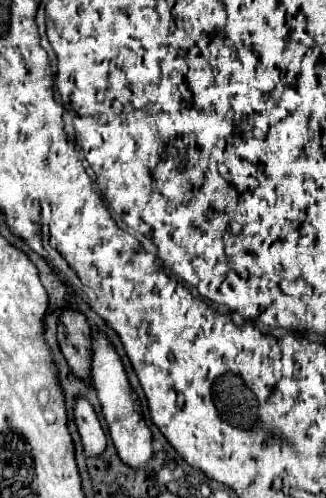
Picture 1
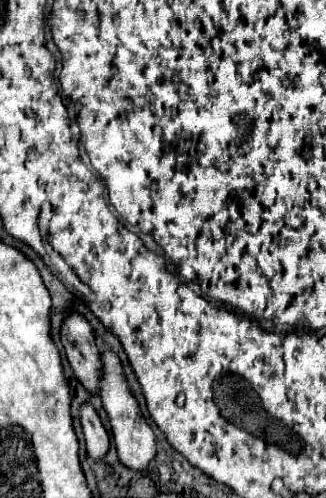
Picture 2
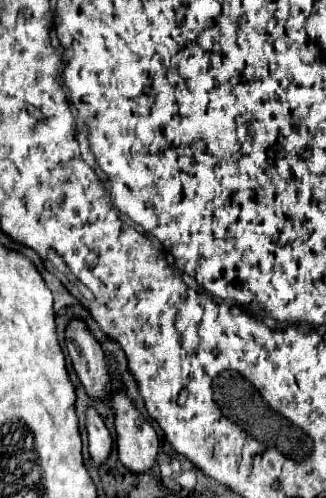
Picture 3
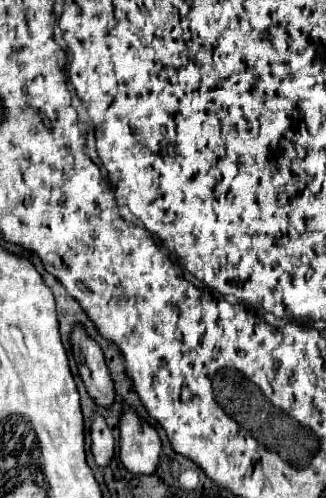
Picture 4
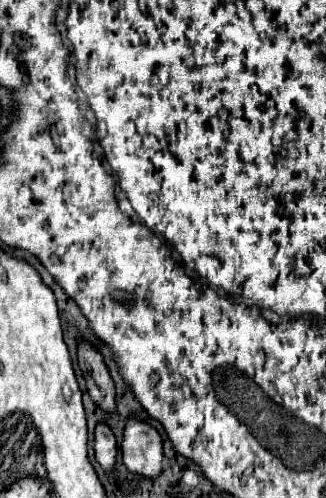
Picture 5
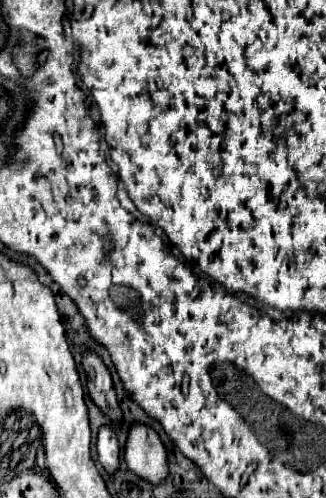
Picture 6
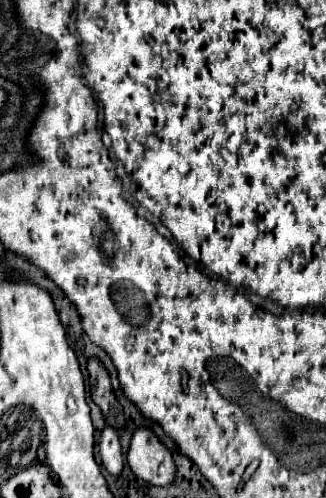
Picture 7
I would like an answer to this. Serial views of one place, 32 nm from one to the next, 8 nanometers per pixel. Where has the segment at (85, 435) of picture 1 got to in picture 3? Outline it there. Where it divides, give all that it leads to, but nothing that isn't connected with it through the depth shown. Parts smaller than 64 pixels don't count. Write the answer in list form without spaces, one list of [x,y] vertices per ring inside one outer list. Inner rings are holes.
[[[90,406],[86,410],[86,432],[88,432],[88,452],[96,464],[104,462],[112,450],[112,436],[104,426],[100,414]]]

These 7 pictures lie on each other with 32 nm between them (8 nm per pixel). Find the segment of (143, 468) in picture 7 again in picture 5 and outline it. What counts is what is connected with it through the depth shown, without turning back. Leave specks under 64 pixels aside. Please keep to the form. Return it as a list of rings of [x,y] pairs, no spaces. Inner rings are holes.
[[[130,416],[124,424],[124,438],[122,438],[122,462],[134,474],[154,478],[160,474],[162,466],[162,438],[160,434],[140,422],[136,416]]]

